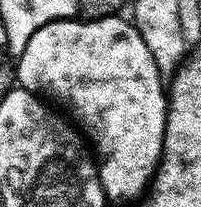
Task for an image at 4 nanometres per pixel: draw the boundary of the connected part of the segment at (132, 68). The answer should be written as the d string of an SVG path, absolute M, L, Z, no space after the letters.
M58 18L31 32L27 86L42 95L50 94L45 95L50 99L66 102L73 109L75 122L77 117L76 125L93 135L91 146L96 157L125 160L126 180L139 182L143 174L145 179L152 179L161 161L167 90L147 44L143 44L143 36L132 21L123 19Z

